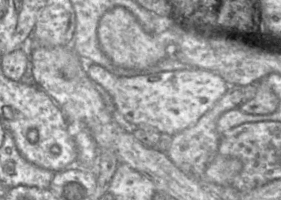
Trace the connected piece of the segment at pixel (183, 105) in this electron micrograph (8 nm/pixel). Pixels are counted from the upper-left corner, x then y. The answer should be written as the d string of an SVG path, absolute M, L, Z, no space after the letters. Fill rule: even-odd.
M86 63L89 78L112 98L118 113L131 127L153 128L174 136L193 126L226 93L227 83L219 75L193 68L136 76L116 76L100 65Z

